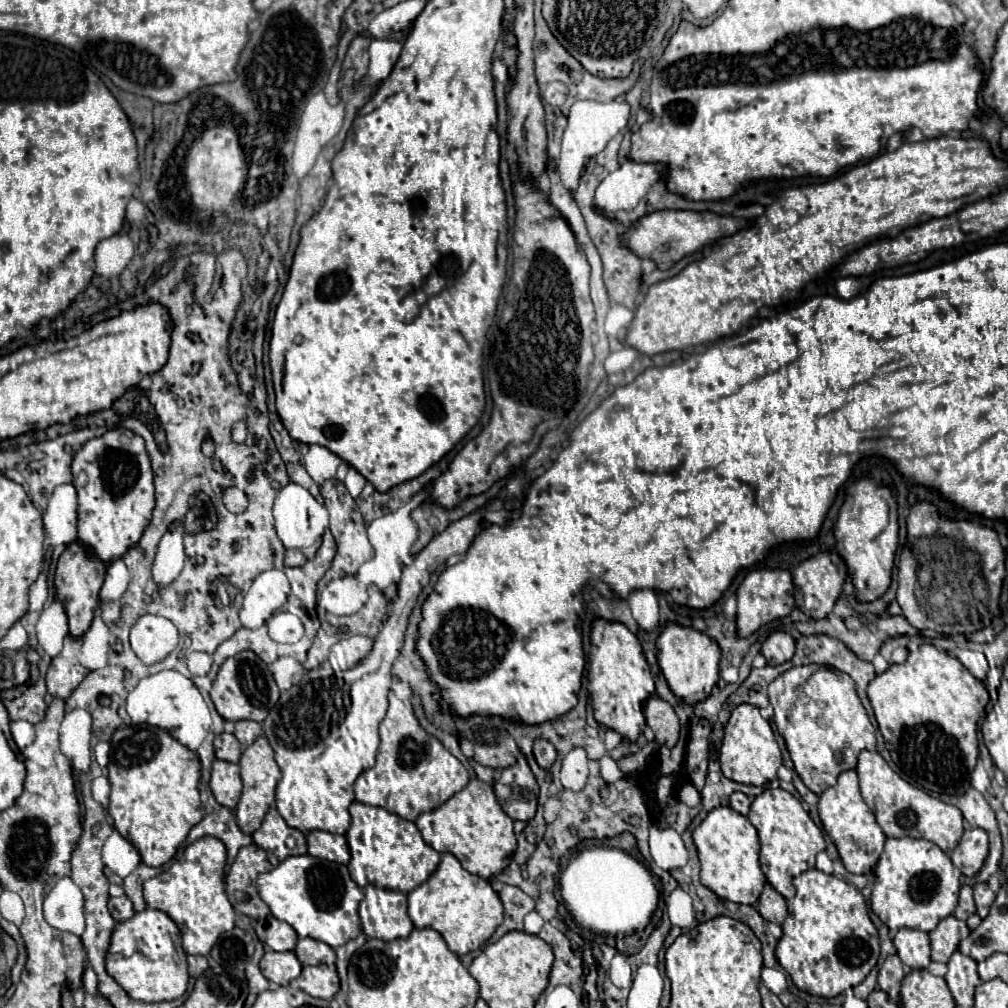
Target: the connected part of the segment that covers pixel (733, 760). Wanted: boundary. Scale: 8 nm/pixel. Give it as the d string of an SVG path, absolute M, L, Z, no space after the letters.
M739 704L735 712L731 712L731 718L725 726L723 746L719 750L719 762L723 774L741 784L763 786L777 776L777 768L781 766L781 752L771 724L759 714L757 706Z

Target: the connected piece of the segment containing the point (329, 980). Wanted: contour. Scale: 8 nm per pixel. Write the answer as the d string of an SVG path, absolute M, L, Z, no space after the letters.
M325 964L303 966L303 972L295 980L295 986L315 998L331 1000L339 990L339 978L337 972Z

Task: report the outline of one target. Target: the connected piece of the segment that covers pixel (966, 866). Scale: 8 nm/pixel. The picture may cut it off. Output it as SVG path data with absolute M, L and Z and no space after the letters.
M967 828L959 840L959 844L951 850L951 862L965 874L975 876L987 858L989 842L987 832L981 828Z

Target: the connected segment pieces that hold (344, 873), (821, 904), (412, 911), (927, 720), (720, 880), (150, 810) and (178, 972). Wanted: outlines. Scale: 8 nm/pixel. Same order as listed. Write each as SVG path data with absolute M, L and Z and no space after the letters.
M309 854L289 856L277 868L257 878L257 890L261 900L271 908L271 914L291 924L299 938L309 936L337 948L361 934L357 908L363 890L351 880L349 870L343 864L319 860Z
M817 868L799 874L793 880L793 884L795 884L797 894L789 902L789 916L783 922L783 936L775 950L779 964L789 972L793 984L799 990L809 992L813 996L833 998L833 996L845 992L847 988L861 984L865 980L865 976L875 968L875 964L879 960L879 952L881 952L879 934L869 918L867 902L865 902L863 894L855 886L835 878L833 874L825 874Z
M445 852L437 870L421 886L409 892L407 912L415 928L437 930L445 938L449 950L457 956L481 948L503 922L503 904L489 880L469 874L451 852Z
M921 644L917 650L911 650L911 652L909 652L909 656L907 656L907 660L905 660L903 664L891 664L883 674L877 674L877 676L871 680L871 684L867 686L867 694L869 694L869 700L871 700L871 704L873 704L875 718L877 718L877 722L879 722L879 730L881 730L881 734L883 734L883 738L885 738L887 750L889 750L893 762L895 762L895 764L899 766L899 770L903 772L903 778L905 778L907 782L911 782L911 784L915 784L915 786L919 786L919 788L931 792L931 794L963 794L963 792L971 786L971 772L973 772L973 768L975 768L979 756L977 735L979 723L986 714L985 706L987 706L987 702L989 702L989 692L987 692L987 688L983 686L983 682L977 680L955 656L951 656L951 654L943 652L943 650L937 650L933 644Z
M731 806L713 808L693 832L701 860L701 884L735 904L755 904L767 882L759 866L759 836L755 826Z
M125 726L113 732L111 760L107 768L111 782L107 812L115 820L115 830L139 850L141 860L147 866L163 866L175 856L179 844L187 838L189 830L205 816L197 788L201 778L201 762L197 754L157 726Z
M145 908L143 912L135 912L133 918L119 922L113 932L105 964L107 972L111 972L121 988L141 1002L177 1000L187 990L187 954L181 948L181 932L161 910Z

